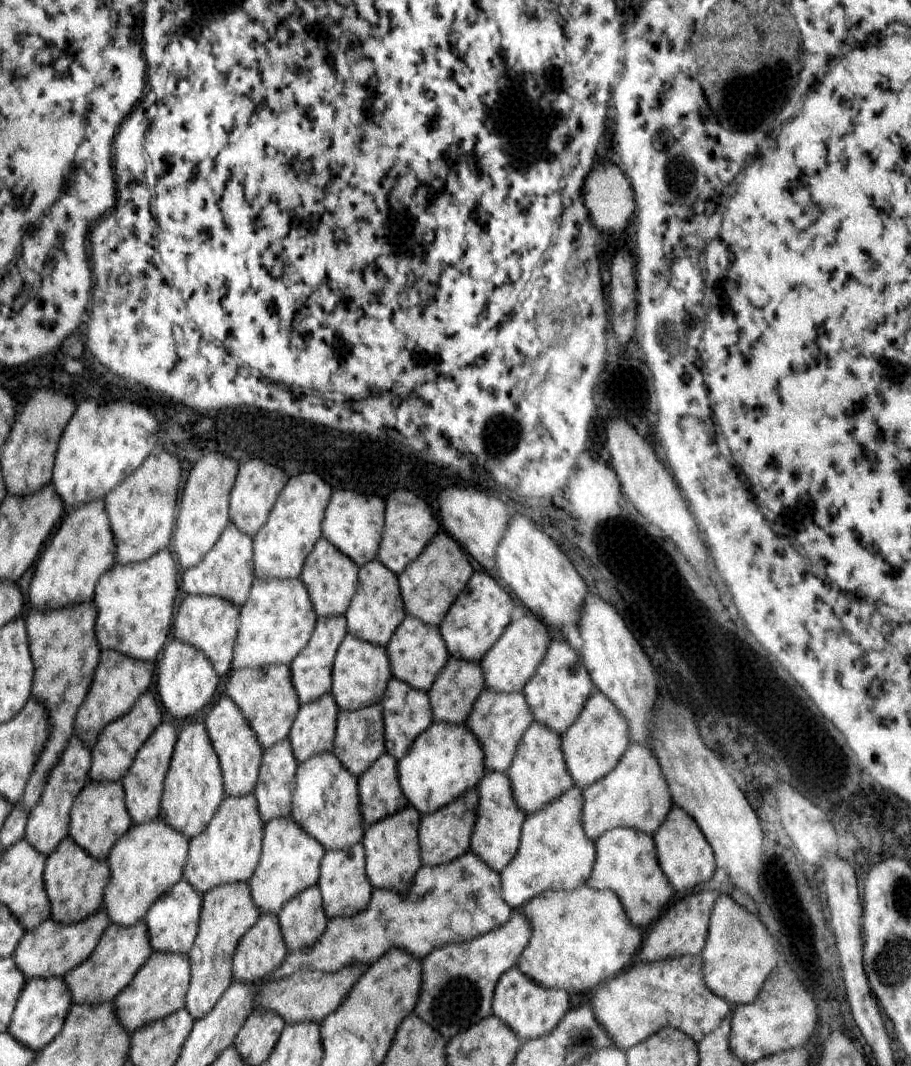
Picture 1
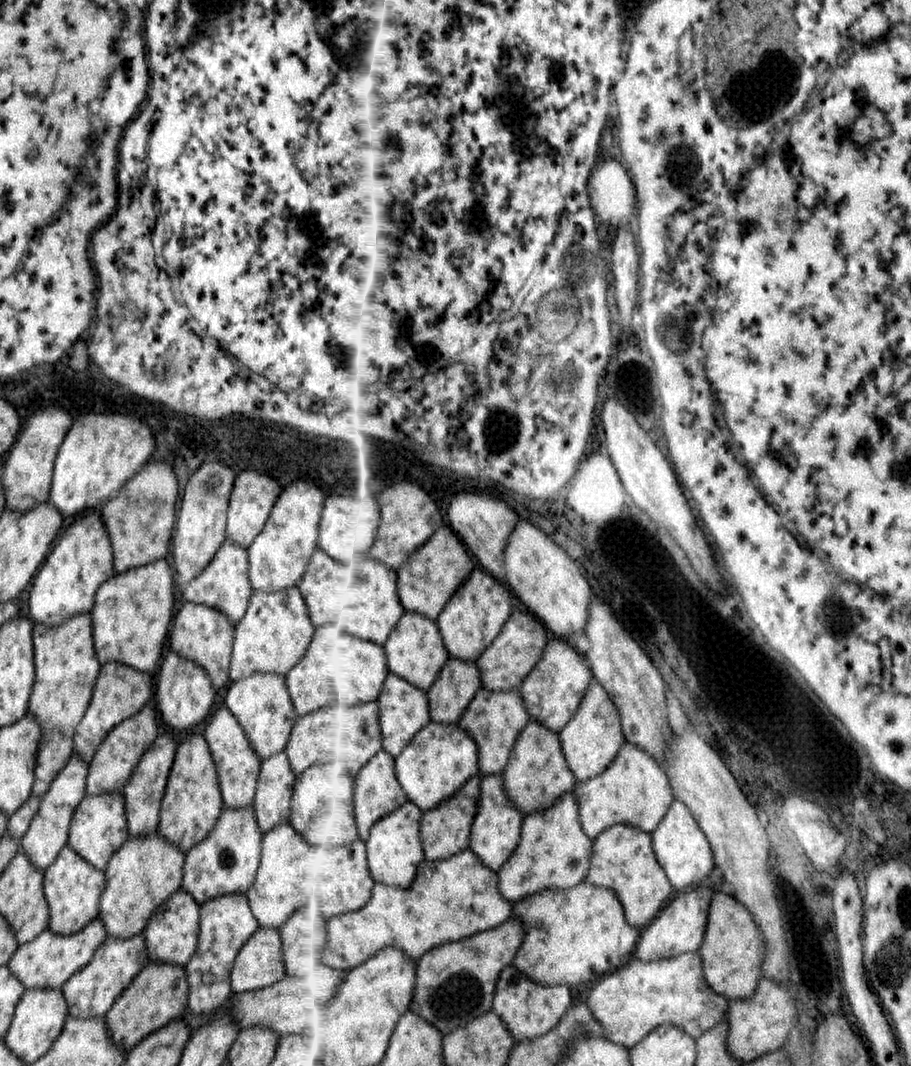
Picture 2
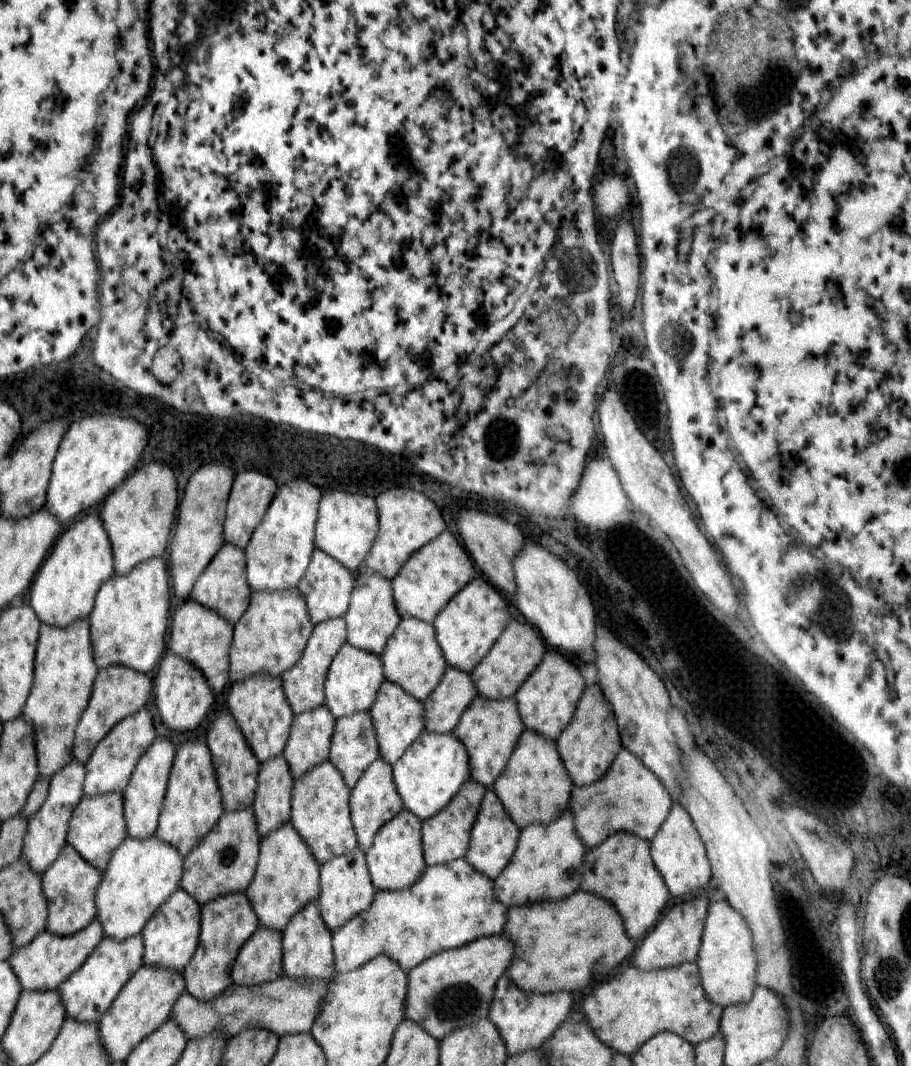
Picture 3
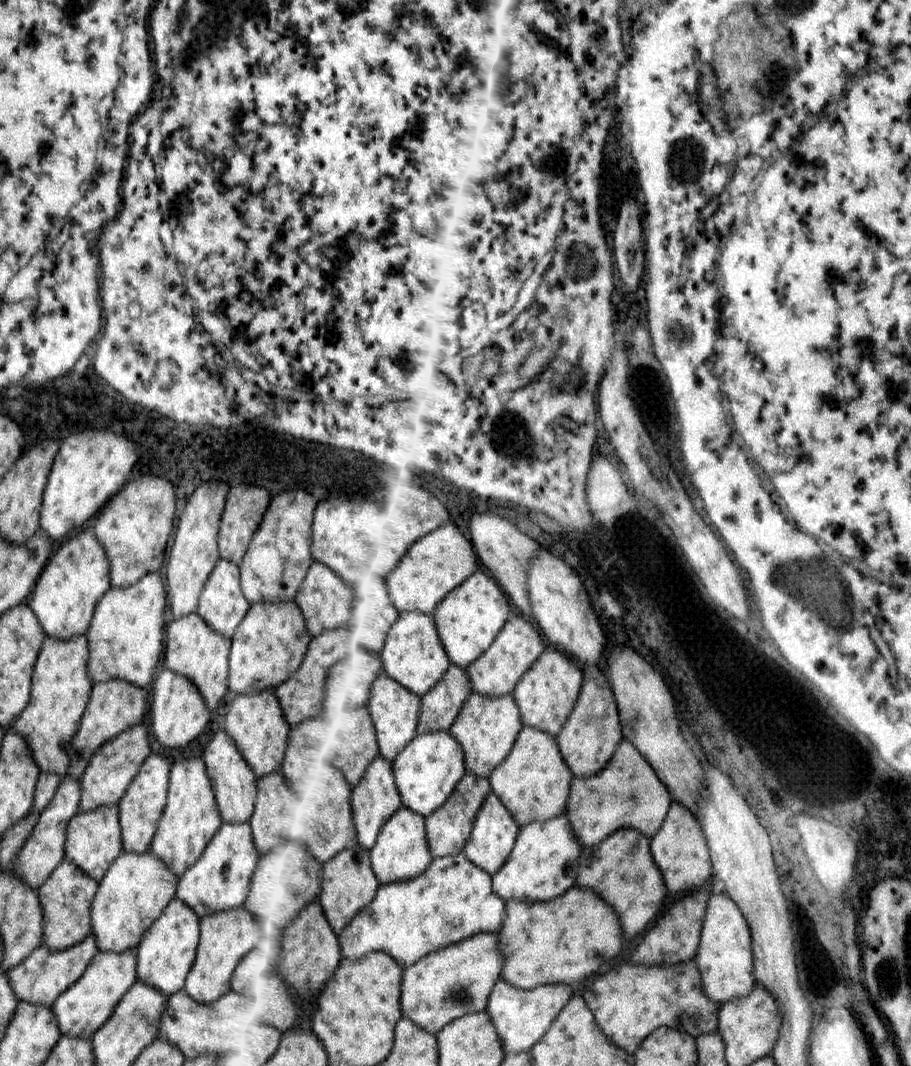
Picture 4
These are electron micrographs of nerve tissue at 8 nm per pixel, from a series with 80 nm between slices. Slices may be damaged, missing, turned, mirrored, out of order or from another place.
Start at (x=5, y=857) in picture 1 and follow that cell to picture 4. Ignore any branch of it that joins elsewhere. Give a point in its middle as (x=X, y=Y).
(x=14, y=909)

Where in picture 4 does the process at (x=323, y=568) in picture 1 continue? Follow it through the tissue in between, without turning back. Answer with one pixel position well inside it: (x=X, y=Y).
(x=323, y=597)

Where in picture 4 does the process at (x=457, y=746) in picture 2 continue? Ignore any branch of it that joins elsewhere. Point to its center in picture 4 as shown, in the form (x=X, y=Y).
(x=428, y=772)

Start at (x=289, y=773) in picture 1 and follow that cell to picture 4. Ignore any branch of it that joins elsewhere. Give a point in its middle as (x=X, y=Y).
(x=272, y=826)

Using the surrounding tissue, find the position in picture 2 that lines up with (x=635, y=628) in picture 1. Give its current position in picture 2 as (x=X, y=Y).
(x=635, y=623)

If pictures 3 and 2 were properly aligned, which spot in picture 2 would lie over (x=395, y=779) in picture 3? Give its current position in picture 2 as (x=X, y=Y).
(x=395, y=774)

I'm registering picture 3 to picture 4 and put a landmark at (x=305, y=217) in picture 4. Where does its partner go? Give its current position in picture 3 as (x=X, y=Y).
(x=307, y=209)

